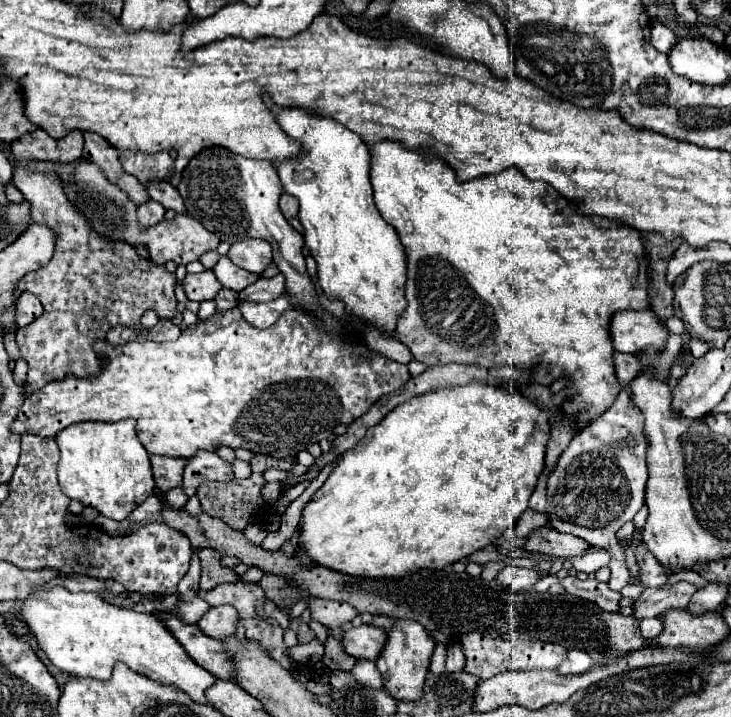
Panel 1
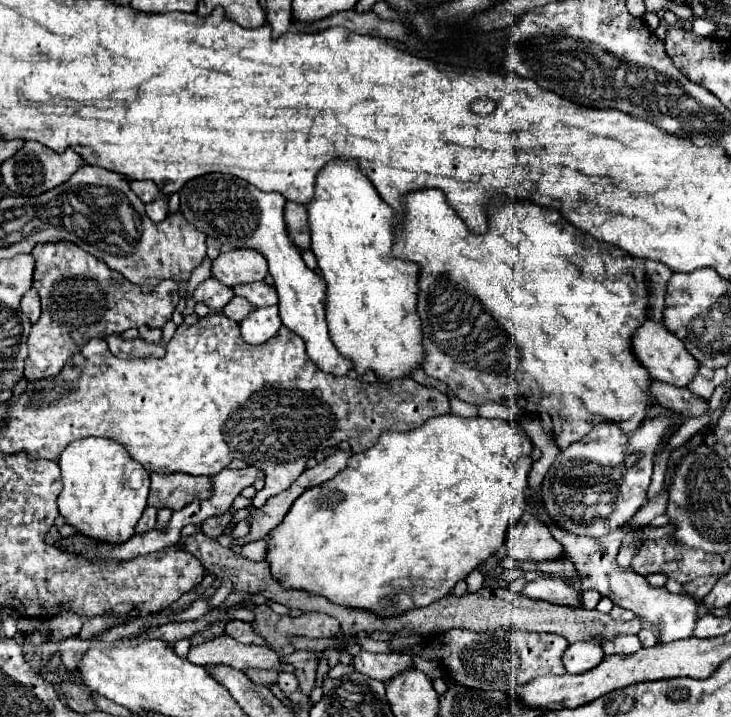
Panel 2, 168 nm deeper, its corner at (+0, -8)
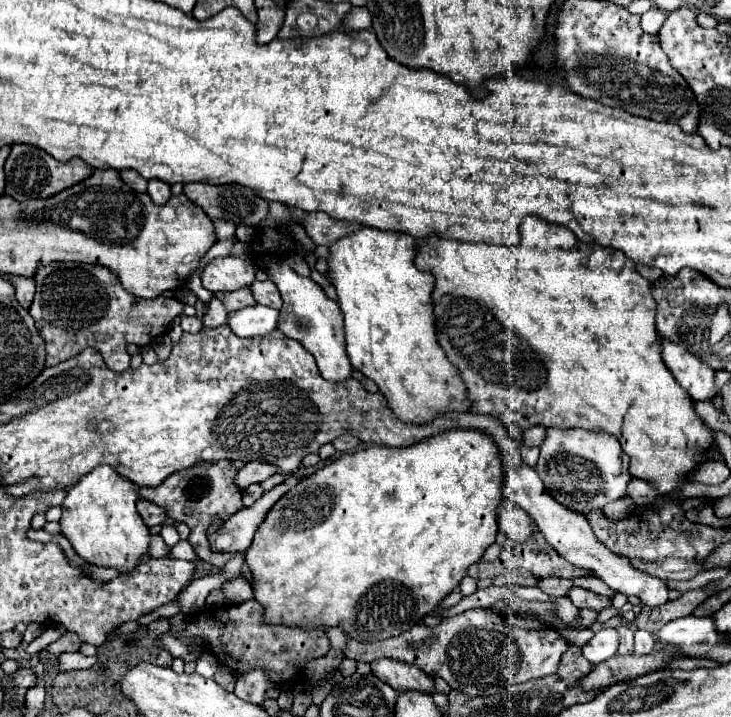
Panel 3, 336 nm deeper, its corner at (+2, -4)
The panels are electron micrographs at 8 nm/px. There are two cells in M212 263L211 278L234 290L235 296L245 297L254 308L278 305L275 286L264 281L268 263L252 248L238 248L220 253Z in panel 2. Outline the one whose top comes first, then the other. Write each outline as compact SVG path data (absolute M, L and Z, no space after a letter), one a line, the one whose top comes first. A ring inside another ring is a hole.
M238 248L218 256L212 263L211 278L226 287L264 281L268 274L267 260L252 248Z
M258 281L256 283L238 285L232 287L235 296L245 297L254 308L268 307L278 305L278 293L275 286L267 284L265 281Z

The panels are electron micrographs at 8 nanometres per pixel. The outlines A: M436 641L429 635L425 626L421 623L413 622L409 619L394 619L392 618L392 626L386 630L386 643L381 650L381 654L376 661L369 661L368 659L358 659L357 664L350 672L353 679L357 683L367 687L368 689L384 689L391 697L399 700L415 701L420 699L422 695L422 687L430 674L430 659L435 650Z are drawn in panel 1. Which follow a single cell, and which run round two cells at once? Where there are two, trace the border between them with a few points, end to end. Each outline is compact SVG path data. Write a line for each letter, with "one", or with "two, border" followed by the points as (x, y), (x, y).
A: two, border (376, 661), (375, 667), (380, 673), (384, 688)

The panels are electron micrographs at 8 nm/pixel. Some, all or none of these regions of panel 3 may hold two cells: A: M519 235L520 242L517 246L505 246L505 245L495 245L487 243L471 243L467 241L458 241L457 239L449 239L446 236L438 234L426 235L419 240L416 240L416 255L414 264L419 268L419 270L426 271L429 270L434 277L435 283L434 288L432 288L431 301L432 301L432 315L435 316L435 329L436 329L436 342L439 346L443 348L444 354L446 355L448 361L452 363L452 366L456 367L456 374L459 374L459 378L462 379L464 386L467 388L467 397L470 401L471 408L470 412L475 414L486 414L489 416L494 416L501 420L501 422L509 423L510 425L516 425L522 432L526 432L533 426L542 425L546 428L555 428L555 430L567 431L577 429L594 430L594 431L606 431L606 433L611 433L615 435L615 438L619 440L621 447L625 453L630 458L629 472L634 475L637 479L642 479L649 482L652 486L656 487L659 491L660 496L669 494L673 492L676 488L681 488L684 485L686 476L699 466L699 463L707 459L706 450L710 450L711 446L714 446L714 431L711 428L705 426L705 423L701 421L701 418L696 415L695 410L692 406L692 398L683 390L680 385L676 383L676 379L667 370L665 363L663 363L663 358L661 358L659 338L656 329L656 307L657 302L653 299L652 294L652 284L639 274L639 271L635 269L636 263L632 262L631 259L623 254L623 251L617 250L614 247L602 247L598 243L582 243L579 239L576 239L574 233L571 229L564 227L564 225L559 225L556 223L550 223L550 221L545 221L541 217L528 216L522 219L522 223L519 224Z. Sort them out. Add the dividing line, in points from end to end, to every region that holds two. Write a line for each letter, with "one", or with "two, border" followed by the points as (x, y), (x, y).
A: one

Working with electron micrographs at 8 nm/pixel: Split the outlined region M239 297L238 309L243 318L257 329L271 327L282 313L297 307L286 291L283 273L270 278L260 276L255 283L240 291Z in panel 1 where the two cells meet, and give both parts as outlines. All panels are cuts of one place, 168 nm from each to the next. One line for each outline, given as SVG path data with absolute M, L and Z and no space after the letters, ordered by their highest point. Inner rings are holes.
M283 273L275 277L260 276L255 283L239 292L240 301L253 301L256 303L274 301L281 295L288 294L286 291L286 279Z
M284 294L269 302L240 301L238 309L243 314L243 318L251 323L253 327L266 329L266 327L271 327L282 313L296 307L297 304L295 304L293 298L288 294Z

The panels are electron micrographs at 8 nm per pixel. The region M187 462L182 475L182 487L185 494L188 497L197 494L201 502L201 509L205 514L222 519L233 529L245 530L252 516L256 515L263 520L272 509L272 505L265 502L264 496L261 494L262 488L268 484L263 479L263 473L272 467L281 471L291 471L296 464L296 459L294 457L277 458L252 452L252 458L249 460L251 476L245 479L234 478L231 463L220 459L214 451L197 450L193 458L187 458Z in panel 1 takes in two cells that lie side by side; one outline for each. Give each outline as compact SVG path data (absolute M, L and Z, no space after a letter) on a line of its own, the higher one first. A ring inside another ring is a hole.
M197 450L193 458L187 458L182 475L182 487L187 496L196 494L202 483L229 482L234 478L231 463L220 459L214 451Z
M252 452L252 458L249 460L249 463L251 476L245 479L233 478L229 482L209 481L202 483L196 490L203 512L212 517L222 519L229 527L236 530L245 530L254 515L258 516L261 520L265 519L266 514L272 509L272 505L265 502L264 496L261 494L262 488L268 484L263 479L263 473L272 467L281 471L291 471L296 464L296 459L294 457L277 458L271 455Z

